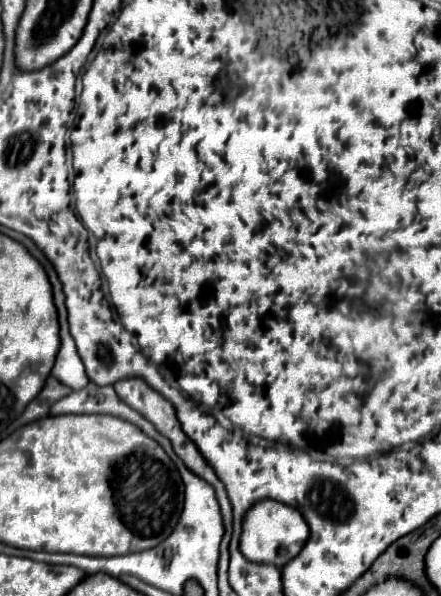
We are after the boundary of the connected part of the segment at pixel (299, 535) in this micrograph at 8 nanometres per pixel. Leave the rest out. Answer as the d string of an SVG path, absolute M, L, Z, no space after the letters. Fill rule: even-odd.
M261 499L243 515L239 551L251 559L253 563L271 563L275 567L283 567L289 559L293 559L309 537L309 527L299 511L289 505L283 505L275 499Z

